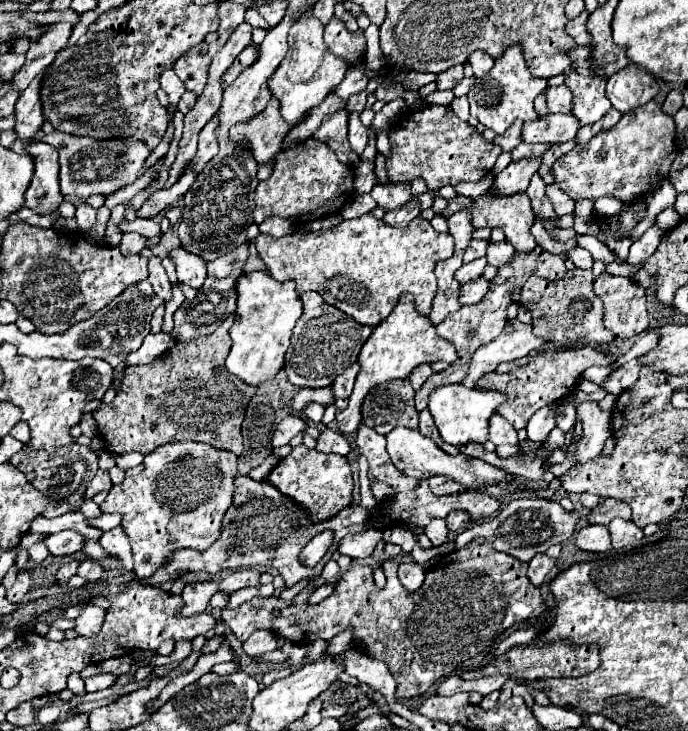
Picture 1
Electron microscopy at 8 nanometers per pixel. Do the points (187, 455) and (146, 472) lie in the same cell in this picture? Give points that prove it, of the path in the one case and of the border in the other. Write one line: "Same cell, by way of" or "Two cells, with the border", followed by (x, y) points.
Same cell, by way of (168, 466)

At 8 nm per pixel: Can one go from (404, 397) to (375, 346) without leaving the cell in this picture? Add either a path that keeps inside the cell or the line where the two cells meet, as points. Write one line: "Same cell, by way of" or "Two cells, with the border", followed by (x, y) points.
Two cells, with the border (363, 404), (364, 398), (367, 398), (372, 388), (376, 388), (377, 385), (389, 382), (390, 380), (409, 379)

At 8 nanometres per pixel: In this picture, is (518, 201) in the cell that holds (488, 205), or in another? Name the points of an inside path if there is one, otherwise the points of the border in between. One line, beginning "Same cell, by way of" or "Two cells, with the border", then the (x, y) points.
Same cell, by way of (504, 212)

